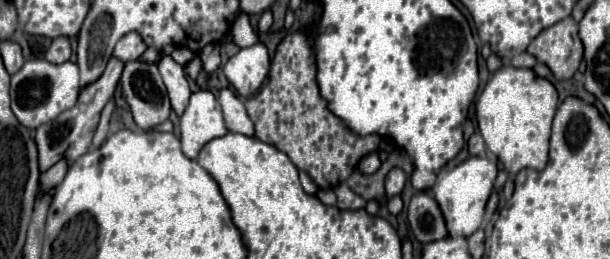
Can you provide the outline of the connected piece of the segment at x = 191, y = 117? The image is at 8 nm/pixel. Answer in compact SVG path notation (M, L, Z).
M206 88L192 92L188 106L186 106L184 114L180 116L182 152L194 160L198 156L200 148L208 140L212 140L216 136L224 136L226 132L228 132L228 128L224 124L222 110L220 110L216 96Z

